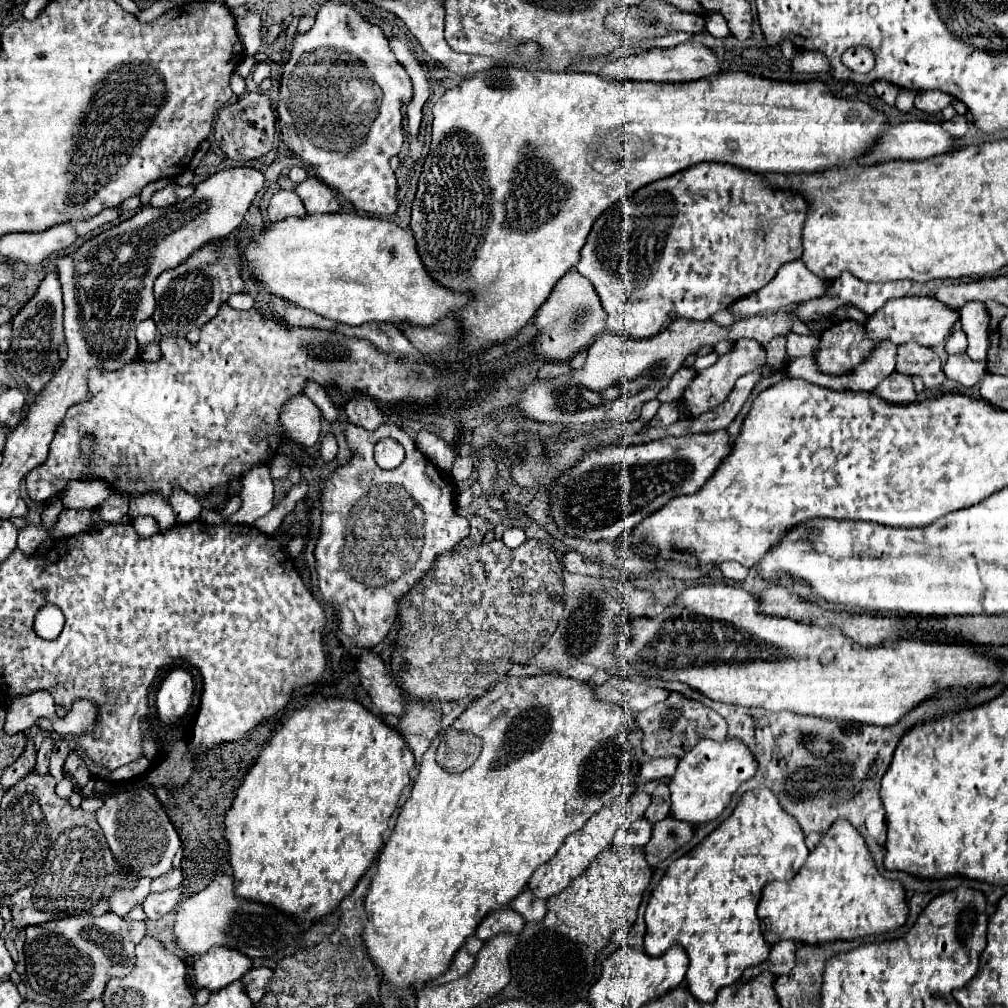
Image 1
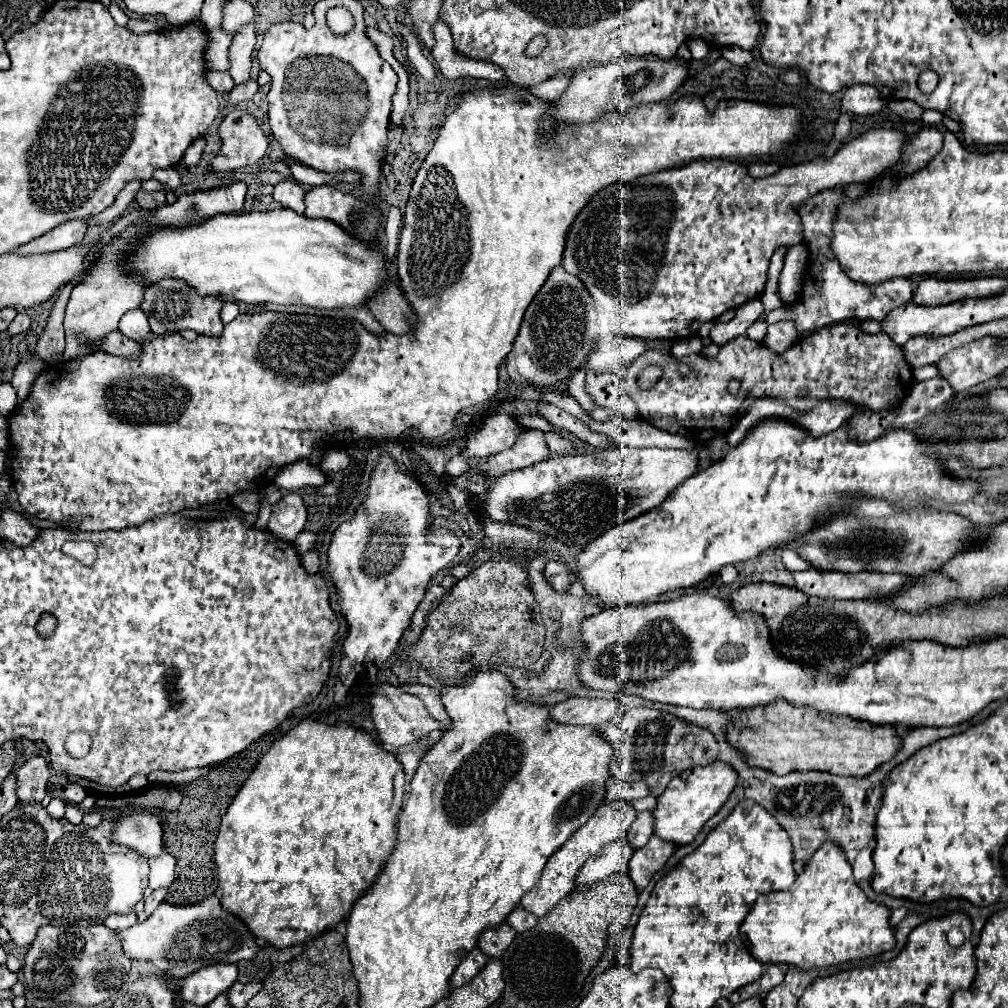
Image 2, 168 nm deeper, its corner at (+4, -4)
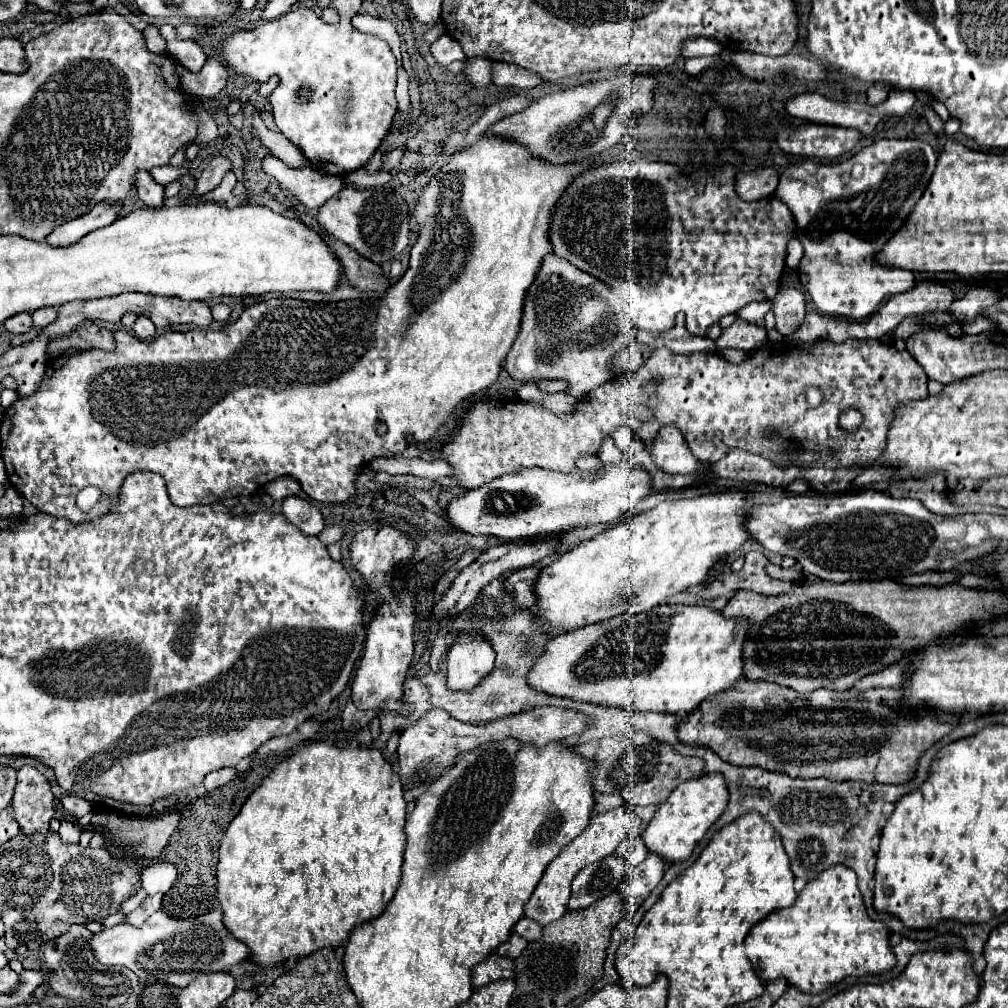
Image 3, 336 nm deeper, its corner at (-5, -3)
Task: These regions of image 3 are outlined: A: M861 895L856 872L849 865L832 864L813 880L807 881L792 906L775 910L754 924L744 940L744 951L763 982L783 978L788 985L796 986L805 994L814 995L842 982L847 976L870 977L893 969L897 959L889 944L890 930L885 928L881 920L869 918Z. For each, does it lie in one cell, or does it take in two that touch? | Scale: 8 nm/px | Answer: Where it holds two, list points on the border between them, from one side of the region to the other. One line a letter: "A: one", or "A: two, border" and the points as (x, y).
A: one

